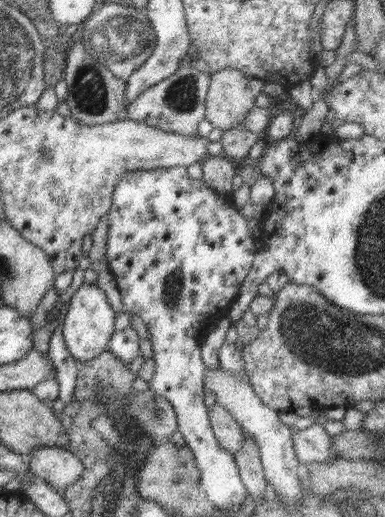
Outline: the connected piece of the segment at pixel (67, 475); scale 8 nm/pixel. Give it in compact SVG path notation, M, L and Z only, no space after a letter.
M42 446L31 451L30 470L58 491L80 479L84 466L70 450Z

